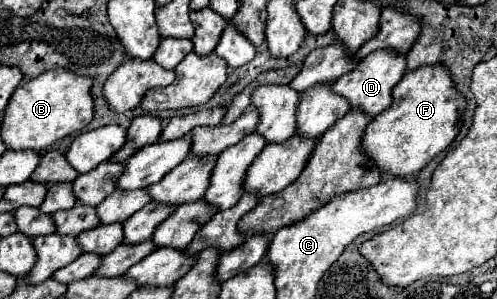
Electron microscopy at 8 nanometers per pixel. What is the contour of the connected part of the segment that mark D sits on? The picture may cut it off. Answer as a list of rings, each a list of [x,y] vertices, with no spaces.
[[[376,51],[376,53],[360,59],[358,65],[350,73],[342,75],[332,85],[332,93],[344,97],[348,101],[350,109],[362,111],[368,117],[376,117],[384,109],[390,107],[392,87],[402,79],[404,71],[406,71],[406,55],[396,55],[394,51]]]

